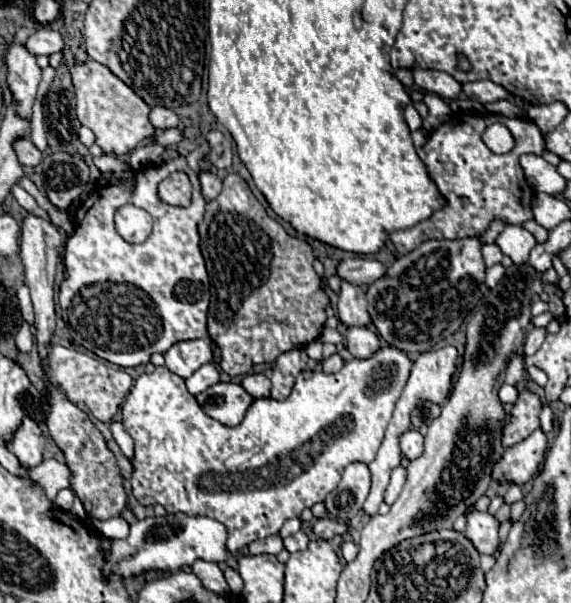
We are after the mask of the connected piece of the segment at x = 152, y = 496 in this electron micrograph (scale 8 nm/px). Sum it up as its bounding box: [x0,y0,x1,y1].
[121,344,413,552]

